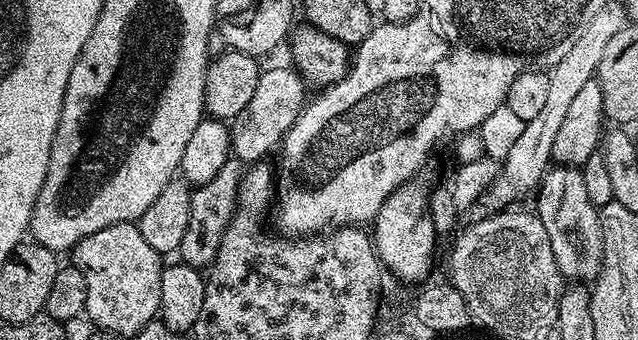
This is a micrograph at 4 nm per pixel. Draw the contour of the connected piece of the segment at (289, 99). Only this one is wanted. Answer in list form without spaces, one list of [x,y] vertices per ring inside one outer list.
[[[264,68],[257,79],[253,97],[245,104],[245,109],[230,122],[231,152],[234,160],[244,163],[259,163],[274,154],[282,146],[283,137],[293,127],[293,123],[303,111],[308,100],[309,86],[294,68]]]

